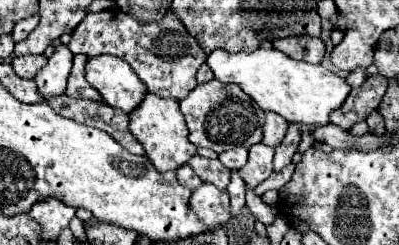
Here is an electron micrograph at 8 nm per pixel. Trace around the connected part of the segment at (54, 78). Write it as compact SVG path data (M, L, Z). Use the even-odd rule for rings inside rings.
M61 43L55 45L55 53L49 57L47 65L35 77L39 93L45 99L65 93L67 77L71 73L71 59L73 59L73 53L67 49L67 45L61 45Z

